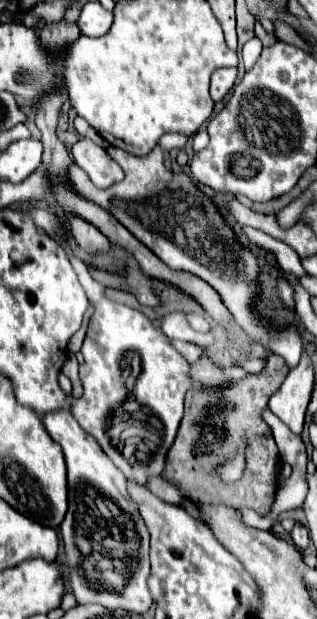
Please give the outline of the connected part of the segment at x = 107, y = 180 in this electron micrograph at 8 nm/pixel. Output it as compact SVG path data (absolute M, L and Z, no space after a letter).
M79 139L77 143L73 143L71 155L75 163L89 175L89 179L101 189L111 187L125 177L119 163L113 161L109 153L103 147L95 145L91 139Z

